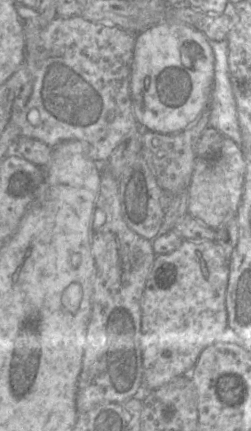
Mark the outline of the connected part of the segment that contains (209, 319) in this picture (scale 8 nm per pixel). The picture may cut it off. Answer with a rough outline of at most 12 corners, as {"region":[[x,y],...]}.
{"region":[[215,241],[156,255],[141,299],[144,391],[189,375],[228,327]]}

